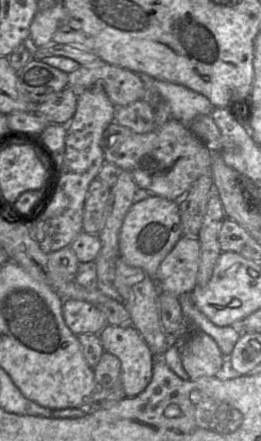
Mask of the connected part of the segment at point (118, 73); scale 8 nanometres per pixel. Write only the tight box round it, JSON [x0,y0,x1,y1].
[68,62,145,108]

